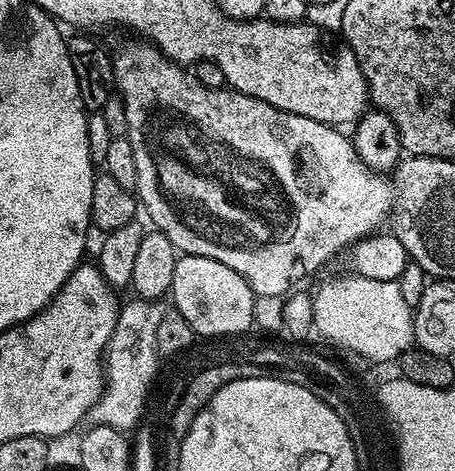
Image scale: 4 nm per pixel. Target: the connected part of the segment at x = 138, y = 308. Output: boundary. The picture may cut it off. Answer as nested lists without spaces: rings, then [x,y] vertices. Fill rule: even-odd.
[[[130,297],[118,308],[116,329],[106,346],[104,356],[104,386],[102,395],[92,405],[89,422],[96,426],[112,426],[116,430],[129,432],[138,427],[146,398],[154,378],[160,375],[160,358],[156,349],[156,328],[160,325],[164,307],[152,299]]]

